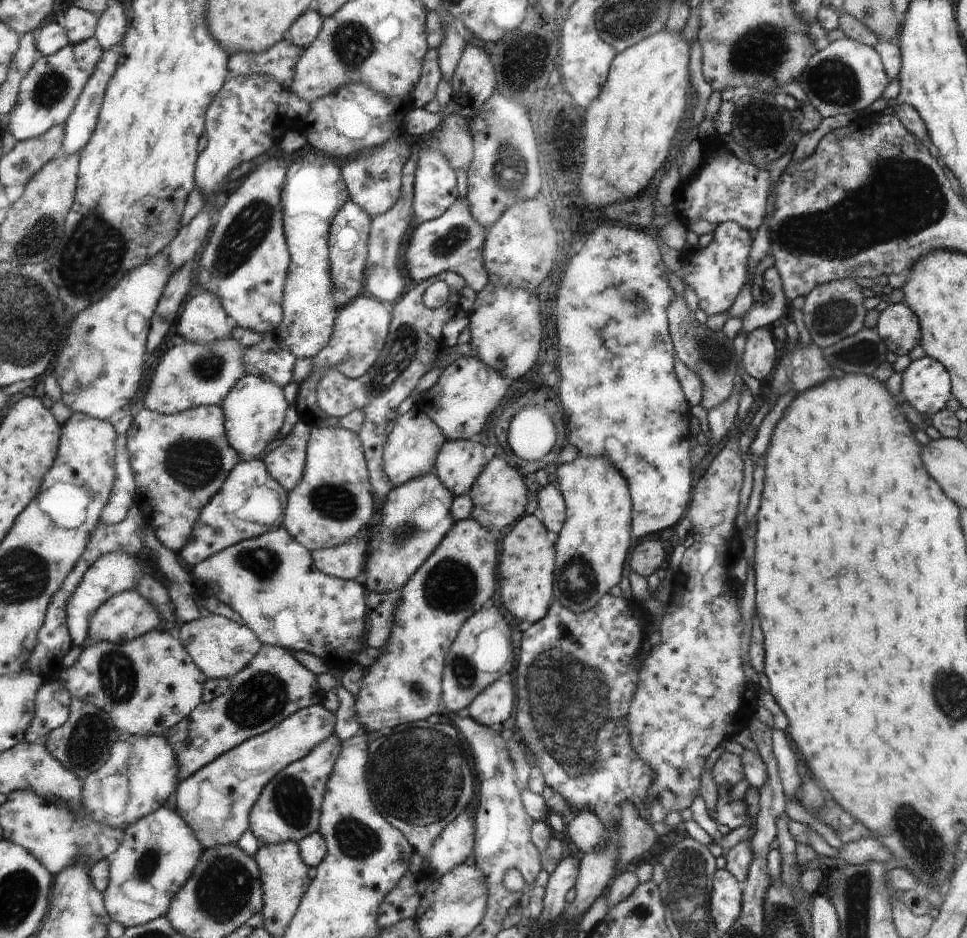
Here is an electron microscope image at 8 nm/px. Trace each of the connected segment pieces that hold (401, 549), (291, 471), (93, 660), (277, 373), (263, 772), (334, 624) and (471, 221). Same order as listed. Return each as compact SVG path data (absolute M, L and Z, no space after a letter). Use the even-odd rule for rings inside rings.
M436 472L418 476L409 483L394 487L392 492L386 496L384 506L380 509L376 523L372 526L372 528L377 528L377 532L370 531L368 564L366 564L366 572L358 580L362 579L362 584L365 584L366 588L377 593L394 592L406 586L407 580L414 576L418 567L427 560L444 535L452 528L454 524L451 512L453 497Z
M302 420L289 423L280 445L262 457L269 473L289 490L301 484L311 427Z
M166 628L150 631L147 635L120 644L108 641L88 643L84 646L80 659L60 676L60 680L74 697L90 701L108 711L121 732L147 737L164 737L168 731L188 719L204 702L205 686L209 679L193 659L181 637Z
M276 333L260 334L258 344L250 346L246 359L246 375L256 374L282 387L293 382L294 355Z
M322 704L300 709L276 727L249 738L243 745L233 748L232 751L179 784L176 792L179 803L176 810L188 820L204 848L215 849L219 845L237 845L240 842L240 838L249 828L252 807L256 804L264 786L278 772L284 771L290 763L304 759L313 751L313 748L334 735L335 716L335 713L326 709ZM213 790L220 794L213 794ZM224 793L234 798L234 806L224 816L226 824L222 830L214 830L211 801L213 796L216 796L218 800L218 796L224 796Z
M275 528L274 530L266 531L264 535L254 537L253 539L246 539L233 547L227 548L225 551L220 551L217 555L211 556L205 562L200 563L195 567L193 575L201 591L206 595L215 596L221 601L224 601L228 606L231 606L236 612L243 616L246 621L246 626L253 629L254 634L261 640L263 645L270 645L273 647L282 647L290 651L309 652L310 654L319 656L322 660L329 664L335 663L344 666L350 666L354 661L354 652L356 652L356 642L358 638L364 634L364 622L366 622L366 604L364 604L364 588L354 582L354 580L344 580L338 577L333 577L324 574L318 570L312 557L312 552L305 547L301 542L294 540L293 536L284 528Z
M460 197L453 207L437 219L415 224L406 249L406 269L410 285L433 279L441 272L450 271L465 278L465 283L477 294L490 282L485 268L484 246L488 230L472 216L469 201Z

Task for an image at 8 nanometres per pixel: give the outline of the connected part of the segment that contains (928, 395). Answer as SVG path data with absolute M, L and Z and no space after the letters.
M932 357L912 360L902 373L901 394L906 404L924 417L937 415L950 400L948 374L945 366Z

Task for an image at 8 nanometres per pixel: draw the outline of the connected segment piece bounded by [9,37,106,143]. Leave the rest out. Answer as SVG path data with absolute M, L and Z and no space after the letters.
M97 37L82 44L70 44L52 56L44 55L34 66L33 71L21 87L21 96L10 122L9 131L18 138L18 142L40 138L54 126L67 125L78 107L90 80L97 72L98 64L105 58Z

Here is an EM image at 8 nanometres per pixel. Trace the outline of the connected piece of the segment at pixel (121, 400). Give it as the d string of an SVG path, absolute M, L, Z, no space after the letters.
M170 251L160 252L153 260L148 260L141 268L134 268L129 275L106 295L104 300L92 304L72 321L71 334L66 346L62 347L61 355L55 369L60 386L63 389L65 404L73 409L74 413L86 414L100 420L109 420L116 412L128 406L142 382L142 374L146 370L146 358L149 352L149 337L152 330L154 316L164 298L164 292L170 284L176 268L170 262Z

